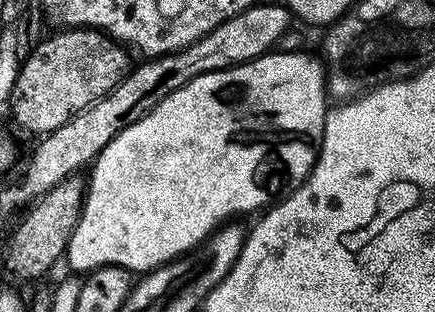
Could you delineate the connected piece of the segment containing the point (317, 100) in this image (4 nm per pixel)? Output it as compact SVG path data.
M271 50L265 56L258 56L247 64L238 64L235 68L225 68L219 72L192 78L192 82L180 86L180 90L168 94L168 98L164 98L157 104L143 120L130 124L116 138L112 138L108 146L104 146L104 150L89 169L82 216L66 247L65 263L70 263L75 268L75 273L89 274L94 269L103 268L109 264L126 268L132 274L152 272L155 268L161 268L164 264L185 257L182 256L185 252L193 253L195 249L205 244L211 234L218 231L223 224L235 218L242 218L238 216L244 215L245 212L257 213L289 196L290 193L298 191L300 185L310 176L318 160L318 153L322 150L322 135L328 111L326 70L323 61L317 55L314 57L306 52L278 51Z

